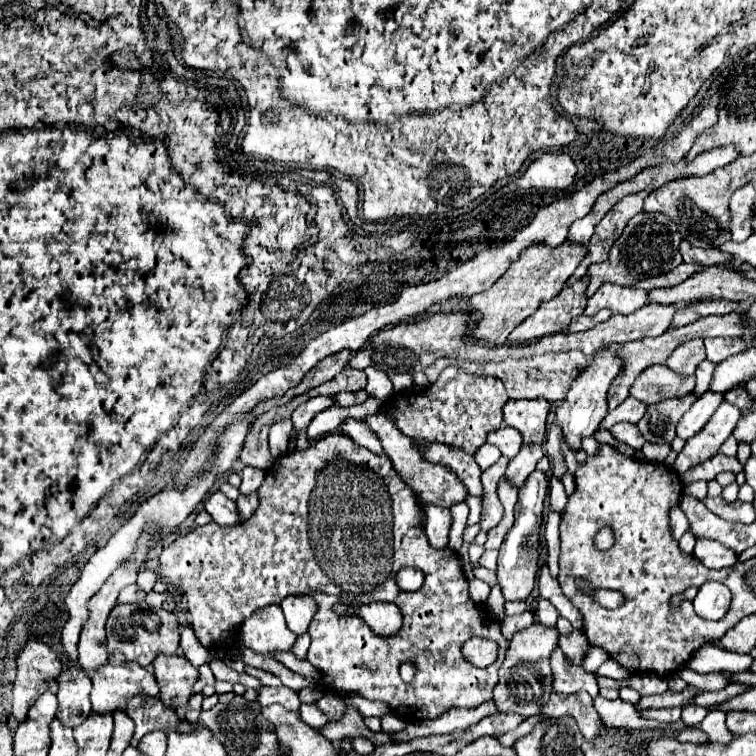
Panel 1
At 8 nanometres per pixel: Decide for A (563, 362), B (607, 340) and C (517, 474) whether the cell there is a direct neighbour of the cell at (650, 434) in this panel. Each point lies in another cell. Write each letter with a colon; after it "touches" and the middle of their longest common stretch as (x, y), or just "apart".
A: apart
B: apart
C: apart

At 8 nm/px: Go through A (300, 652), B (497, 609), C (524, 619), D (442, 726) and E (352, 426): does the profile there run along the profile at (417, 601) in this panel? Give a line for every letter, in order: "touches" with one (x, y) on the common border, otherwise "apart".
A: touches (309, 644)
B: touches (489, 613)
C: touches (502, 633)
D: touches (449, 710)
E: touches (362, 445)

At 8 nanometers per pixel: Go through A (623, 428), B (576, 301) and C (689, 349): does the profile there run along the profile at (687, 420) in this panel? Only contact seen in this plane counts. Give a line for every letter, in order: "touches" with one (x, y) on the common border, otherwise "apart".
A: apart
B: apart
C: apart

